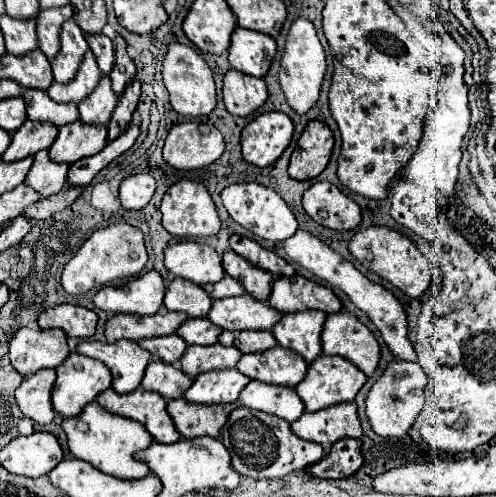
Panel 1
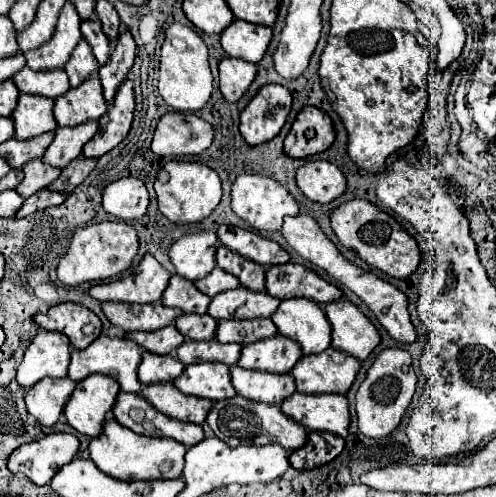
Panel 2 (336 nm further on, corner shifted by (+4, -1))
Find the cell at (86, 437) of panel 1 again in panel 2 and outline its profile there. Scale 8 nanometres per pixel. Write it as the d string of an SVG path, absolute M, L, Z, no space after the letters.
M106 419L102 425L102 433L88 443L90 459L94 465L114 479L176 479L182 475L184 453L186 447L178 441L170 441L164 437L144 437L124 429L118 421Z

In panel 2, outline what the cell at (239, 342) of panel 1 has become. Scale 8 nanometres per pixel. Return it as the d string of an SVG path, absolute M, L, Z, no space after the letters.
M246 319L246 321L220 321L216 339L220 343L256 343L276 335L278 329L272 319Z

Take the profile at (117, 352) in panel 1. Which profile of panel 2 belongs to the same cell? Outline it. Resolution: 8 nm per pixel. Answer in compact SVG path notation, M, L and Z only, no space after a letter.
M106 335L96 337L96 341L92 341L86 349L74 351L72 353L72 361L68 367L68 377L74 381L80 381L92 373L104 373L112 379L116 379L120 383L120 389L126 393L140 393L142 385L138 381L138 365L140 365L140 349L136 345L136 341L130 339L112 339Z

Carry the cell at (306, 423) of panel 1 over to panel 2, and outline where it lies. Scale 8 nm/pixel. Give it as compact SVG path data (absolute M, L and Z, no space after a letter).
M294 393L280 405L282 413L308 431L328 431L348 435L350 413L344 395L300 395Z

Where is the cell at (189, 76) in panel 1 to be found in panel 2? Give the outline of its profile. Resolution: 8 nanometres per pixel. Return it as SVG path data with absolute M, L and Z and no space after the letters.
M172 23L164 33L162 57L160 57L160 81L158 91L164 101L178 113L202 109L212 95L212 73L208 65L208 49L198 33L182 23Z

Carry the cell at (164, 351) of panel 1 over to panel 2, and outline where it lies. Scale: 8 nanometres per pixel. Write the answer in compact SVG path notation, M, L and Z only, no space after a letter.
M168 325L168 327L158 329L158 331L148 331L148 333L140 333L140 331L130 333L128 337L132 341L136 341L140 347L144 347L146 351L156 353L156 355L168 355L184 341L182 333L174 325Z

